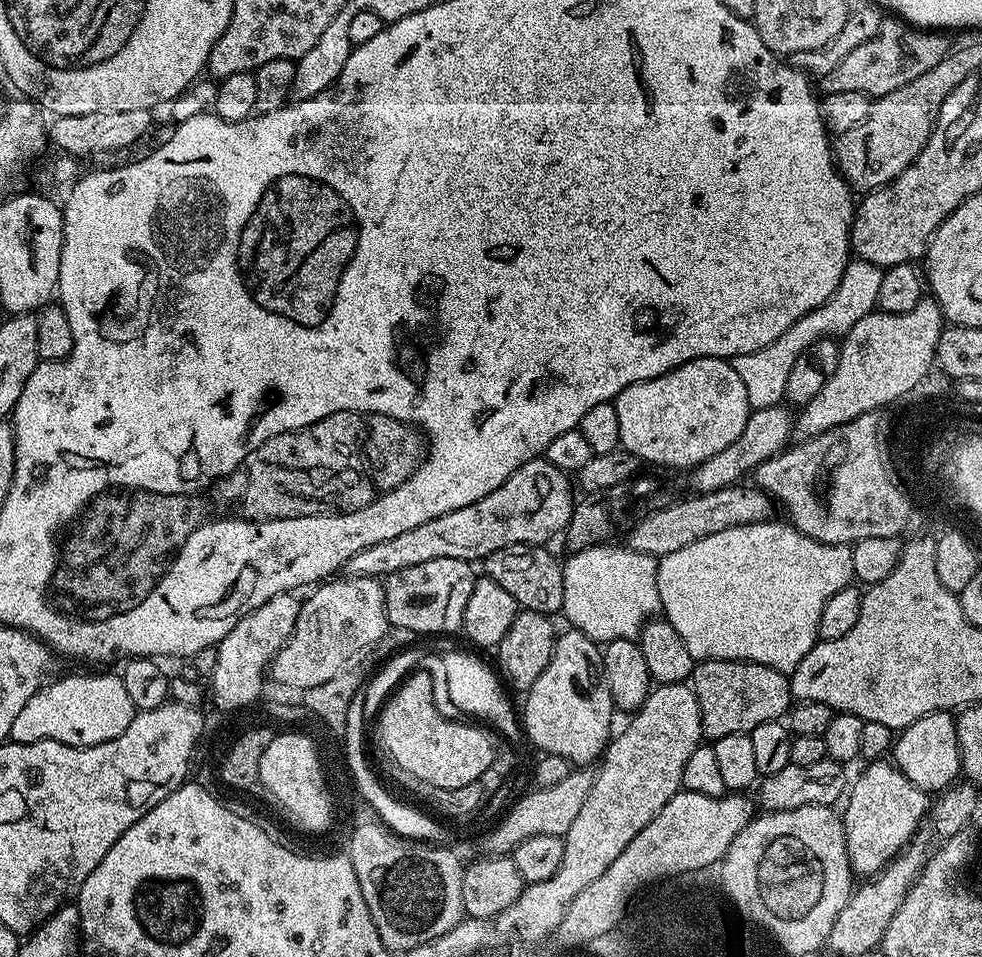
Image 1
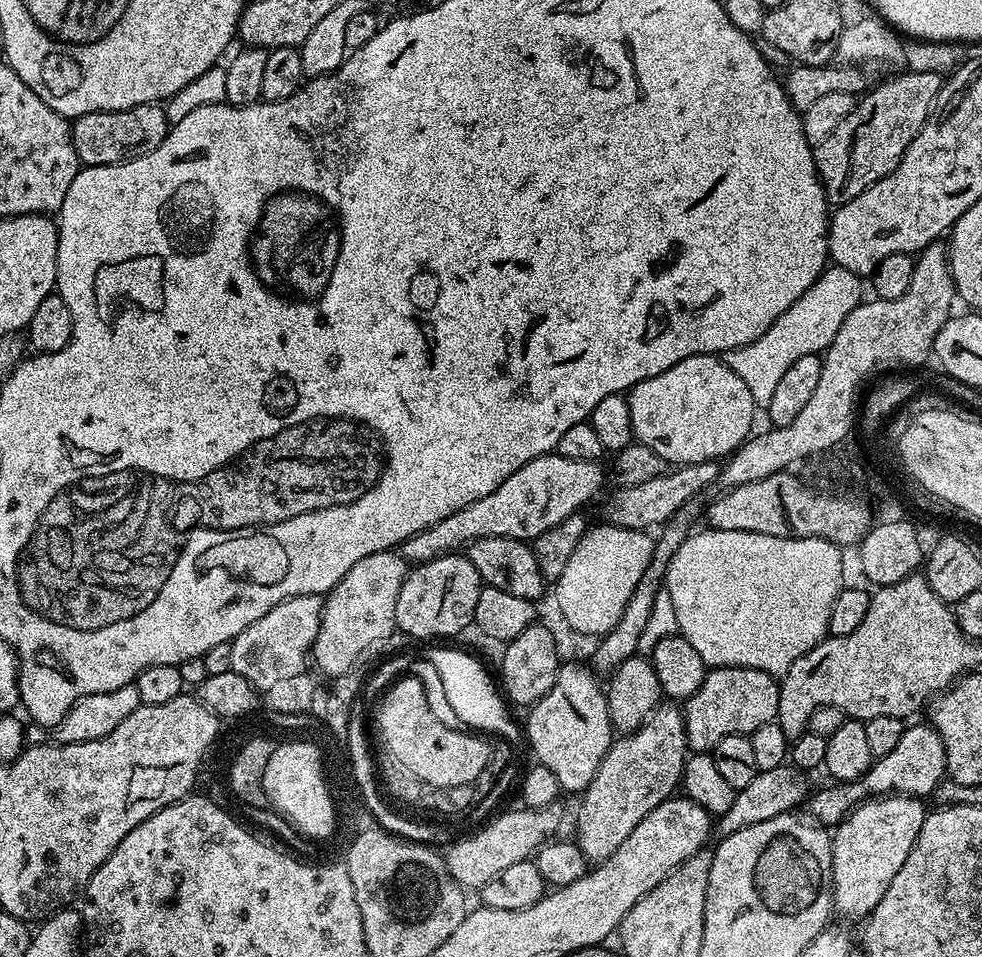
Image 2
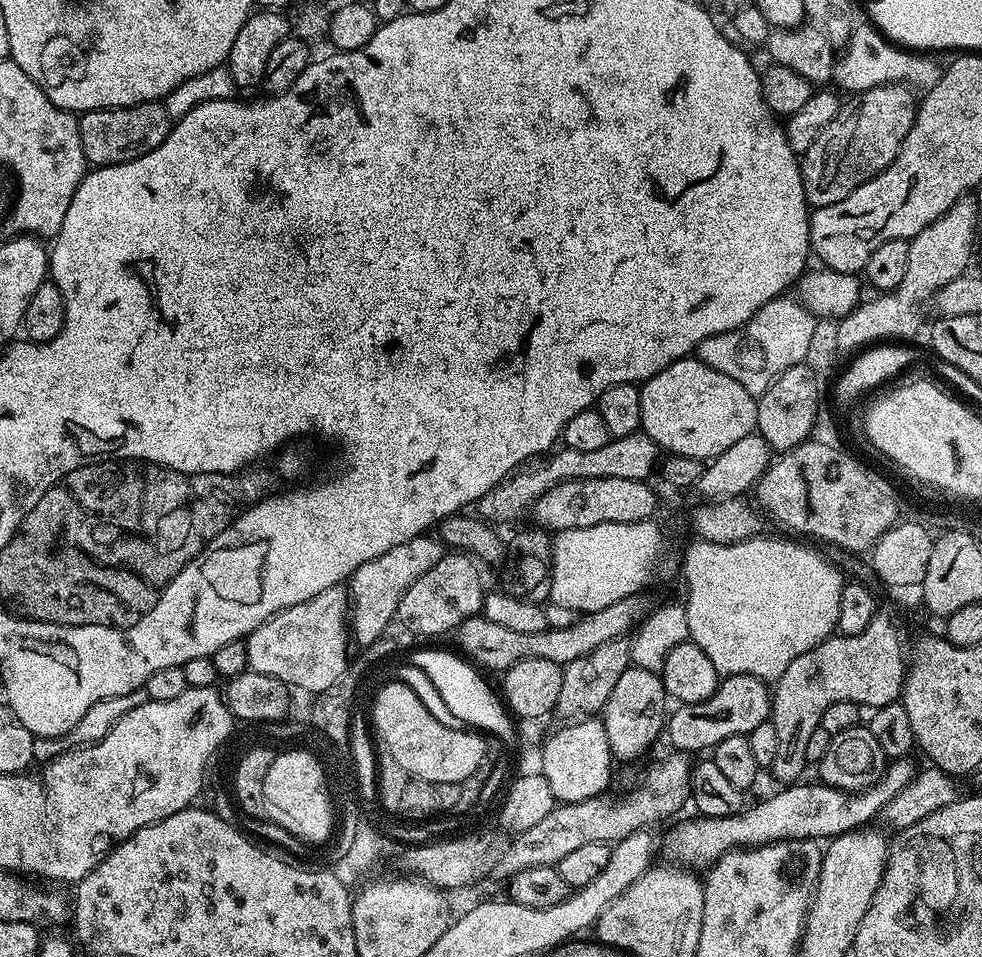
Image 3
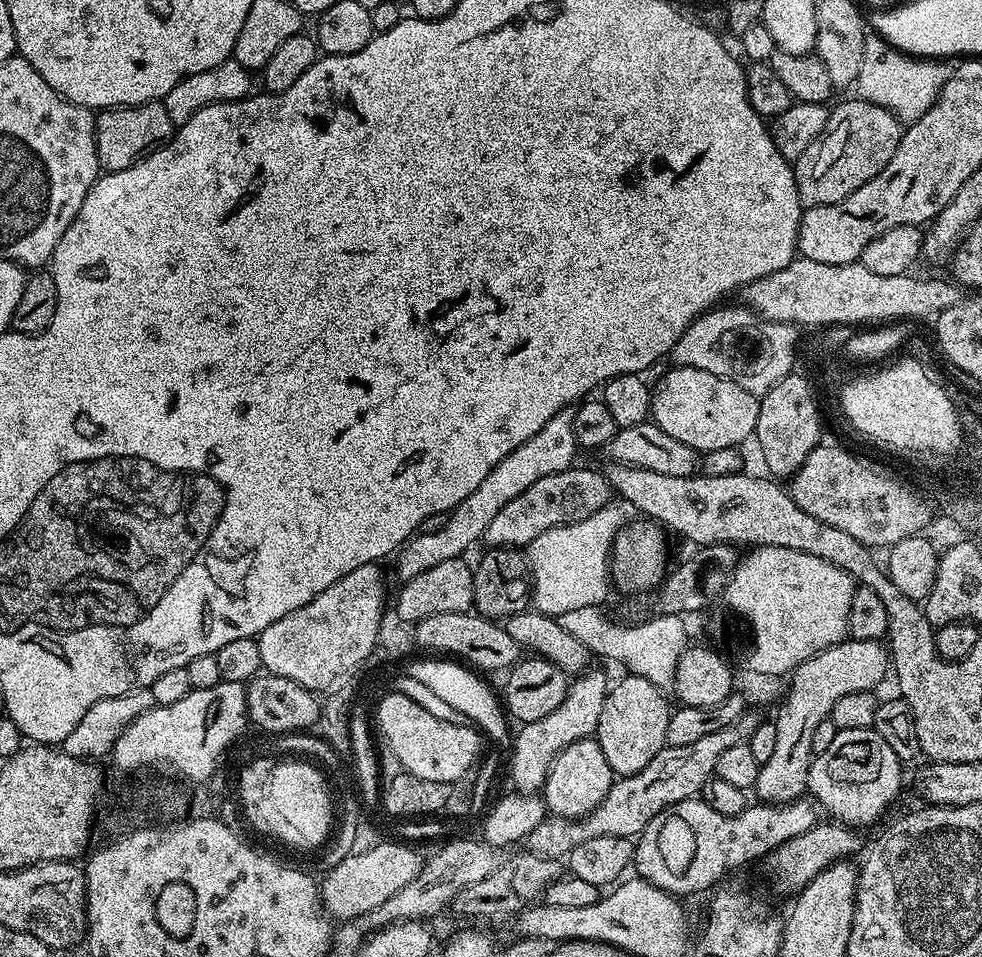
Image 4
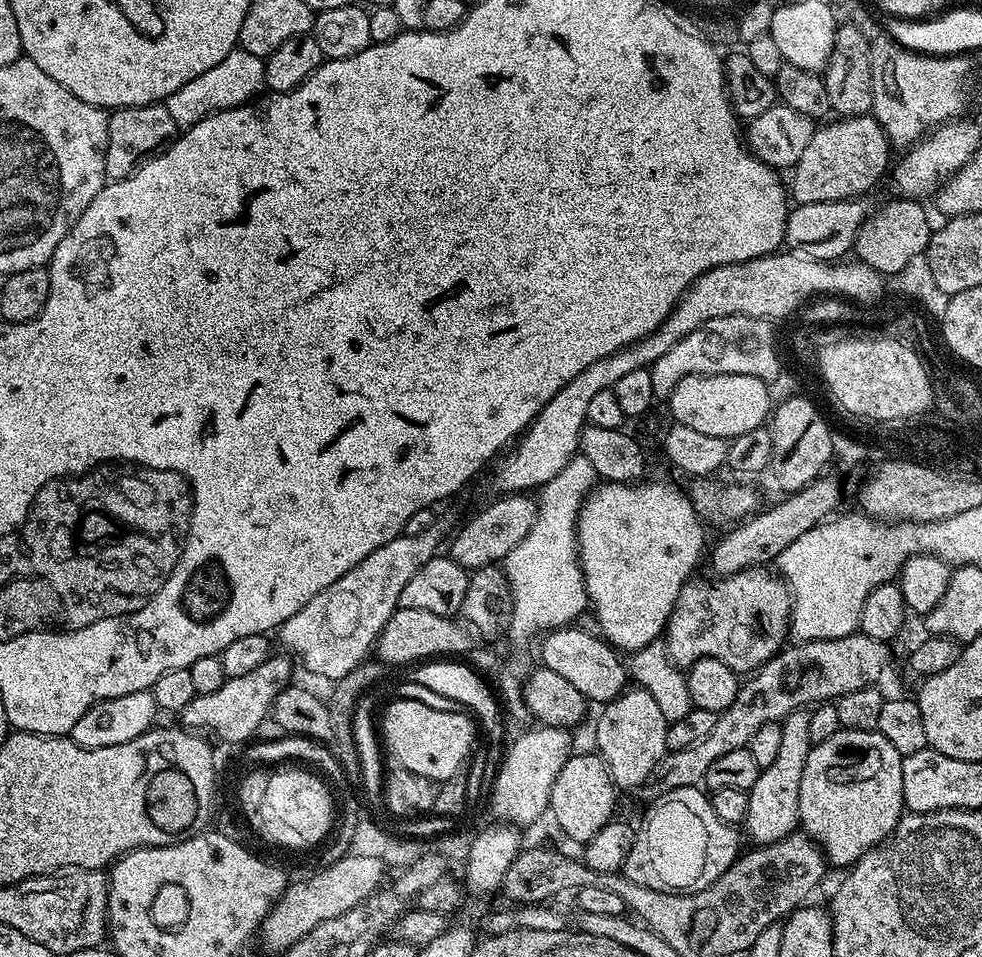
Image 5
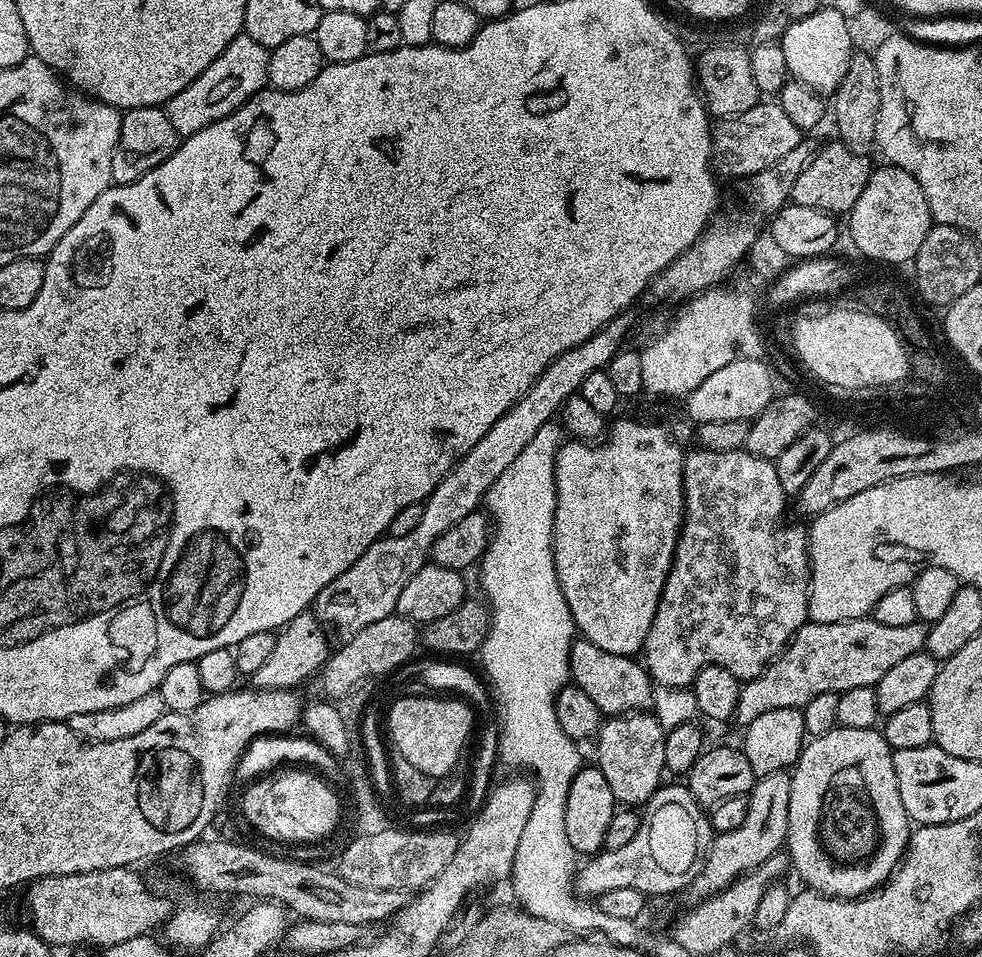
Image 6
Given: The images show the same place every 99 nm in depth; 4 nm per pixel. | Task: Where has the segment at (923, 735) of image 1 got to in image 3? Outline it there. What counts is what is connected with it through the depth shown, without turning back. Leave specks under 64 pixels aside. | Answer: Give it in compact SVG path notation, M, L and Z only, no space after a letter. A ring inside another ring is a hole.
M908 758L893 759L885 767L878 782L874 782L863 792L847 792L823 782L797 782L781 787L777 796L762 801L754 808L745 807L741 815L684 820L662 840L662 856L673 865L689 870L704 870L732 849L756 848L777 840L824 842L833 836L855 832L856 829L869 825L875 816L877 819L890 800L916 777L917 765L912 765L910 761Z

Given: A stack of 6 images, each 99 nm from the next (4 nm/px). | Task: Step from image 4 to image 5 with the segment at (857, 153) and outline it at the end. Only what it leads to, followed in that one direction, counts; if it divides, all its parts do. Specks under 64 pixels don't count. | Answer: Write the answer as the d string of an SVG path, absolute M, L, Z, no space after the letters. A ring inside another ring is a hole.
M846 116L836 121L837 124L825 123L817 127L802 158L798 158L791 169L790 196L796 204L855 200L863 197L863 192L870 191L879 182L884 171L884 175L889 171L888 135L875 116Z

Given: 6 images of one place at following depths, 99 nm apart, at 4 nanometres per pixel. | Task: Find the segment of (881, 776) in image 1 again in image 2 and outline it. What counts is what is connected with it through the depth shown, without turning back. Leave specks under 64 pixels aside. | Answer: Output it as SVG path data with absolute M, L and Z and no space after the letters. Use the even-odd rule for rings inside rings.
M874 796L858 804L841 824L835 825L832 837L832 906L835 915L845 916L852 920L855 916L867 918L882 902L882 894L890 890L890 882L894 882L894 874L902 870L902 862L906 862L906 854L914 846L918 838L918 830L922 830L922 822L926 815L925 801L914 796Z

